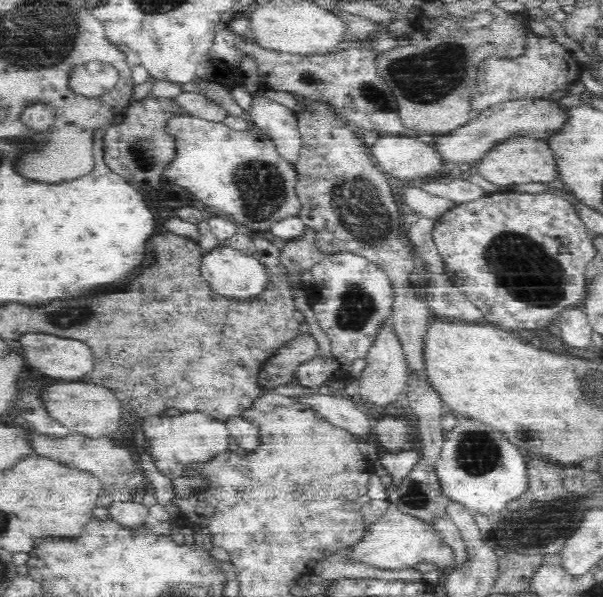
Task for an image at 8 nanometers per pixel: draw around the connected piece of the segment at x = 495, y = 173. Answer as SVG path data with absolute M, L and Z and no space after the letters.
M513 135L501 139L483 155L480 162L474 164L478 172L488 182L499 186L512 186L513 184L551 181L557 175L555 165L557 157L549 147L549 137L533 137L532 135Z

